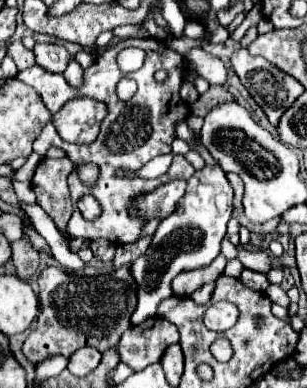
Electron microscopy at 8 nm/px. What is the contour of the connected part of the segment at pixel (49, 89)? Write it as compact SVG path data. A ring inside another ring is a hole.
M132 39L132 41L124 41L108 51L104 51L96 63L92 67L86 69L84 73L84 85L78 87L78 89L72 89L70 85L66 85L66 79L64 75L58 75L58 73L48 73L46 69L34 65L32 69L26 69L26 71L20 71L16 75L20 81L28 83L30 87L34 87L44 105L48 107L48 111L54 115L56 109L62 109L64 103L68 103L70 99L74 97L94 97L98 101L104 101L106 107L108 107L108 115L104 117L102 121L102 129L100 129L100 137L98 141L94 141L92 145L72 145L72 143L66 143L60 139L60 135L56 133L52 121L48 121L42 129L42 133L38 135L38 139L34 141L34 151L38 155L46 155L46 151L50 147L60 147L68 153L70 161L78 167L78 165L84 165L84 163L94 163L98 165L100 173L96 177L96 185L92 187L86 187L80 177L78 177L78 171L72 171L70 177L68 177L68 189L70 189L70 197L76 201L80 199L82 195L86 193L92 193L100 205L102 205L102 215L98 217L98 221L86 221L78 209L72 211L72 217L66 225L66 235L76 239L108 239L112 241L114 245L124 245L124 243L134 243L140 235L140 231L144 229L146 221L136 221L136 217L128 217L128 209L132 205L132 199L140 193L148 193L152 189L156 189L158 185L162 183L168 183L172 179L188 179L192 177L194 173L194 167L182 157L182 155L174 155L172 159L172 165L170 169L156 177L156 179L144 179L144 177L118 177L118 171L120 169L130 169L130 171L140 171L150 159L154 159L156 155L164 155L164 153L170 153L170 145L172 141L176 139L176 123L186 119L188 115L188 107L186 103L180 99L178 95L178 89L180 85L184 83L184 77L186 77L186 61L184 61L184 55L168 49L164 45L164 41L158 41L158 39ZM124 47L140 47L146 51L146 59L144 59L144 65L142 69L134 71L134 73L124 73L118 69L116 65L116 55L124 49ZM158 69L166 69L170 73L168 81L166 83L156 83L154 81L154 73ZM122 77L132 77L136 83L138 83L138 91L136 95L130 99L130 101L120 101L118 95L116 95L116 83L122 79Z

